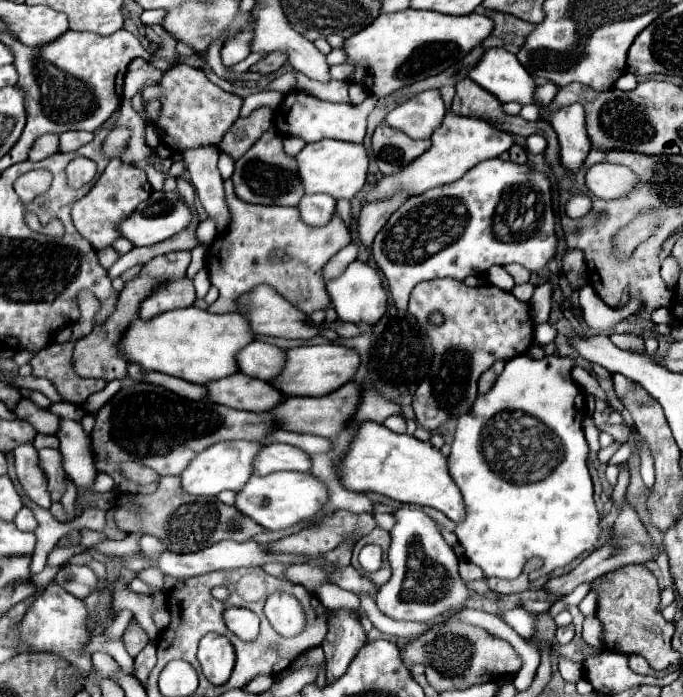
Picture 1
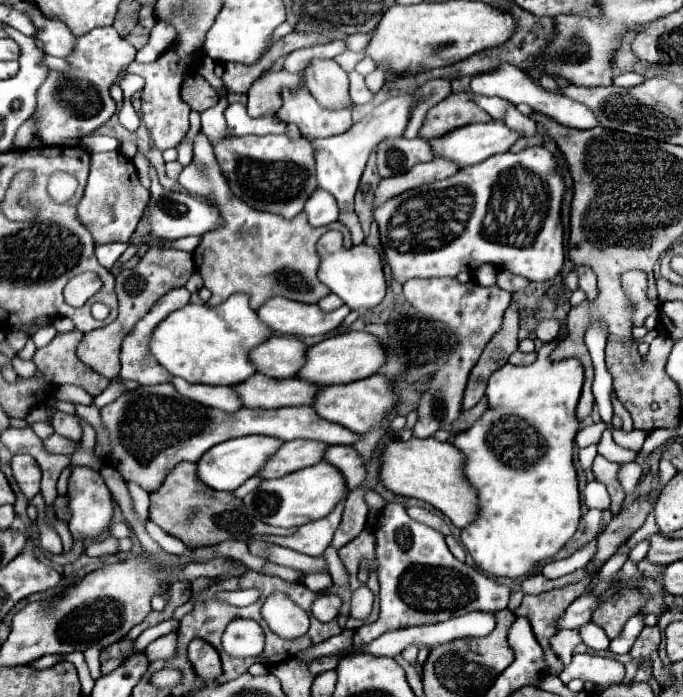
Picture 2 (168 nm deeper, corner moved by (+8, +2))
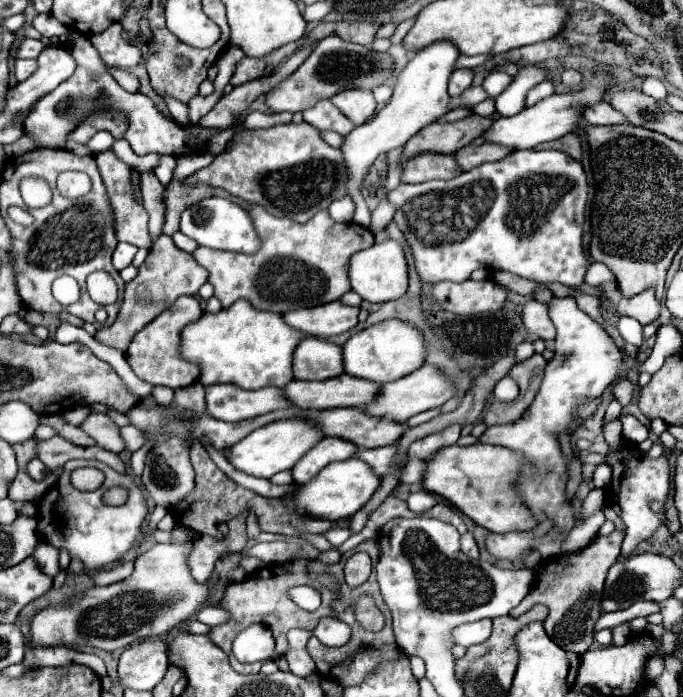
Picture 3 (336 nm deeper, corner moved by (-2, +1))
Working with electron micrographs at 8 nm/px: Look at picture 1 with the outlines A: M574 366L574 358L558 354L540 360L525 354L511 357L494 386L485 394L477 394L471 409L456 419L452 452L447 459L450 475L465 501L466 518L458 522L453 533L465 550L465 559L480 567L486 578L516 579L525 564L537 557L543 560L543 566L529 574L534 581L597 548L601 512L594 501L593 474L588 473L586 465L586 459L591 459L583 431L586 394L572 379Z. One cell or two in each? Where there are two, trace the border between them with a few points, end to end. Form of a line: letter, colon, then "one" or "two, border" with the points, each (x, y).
A: one

